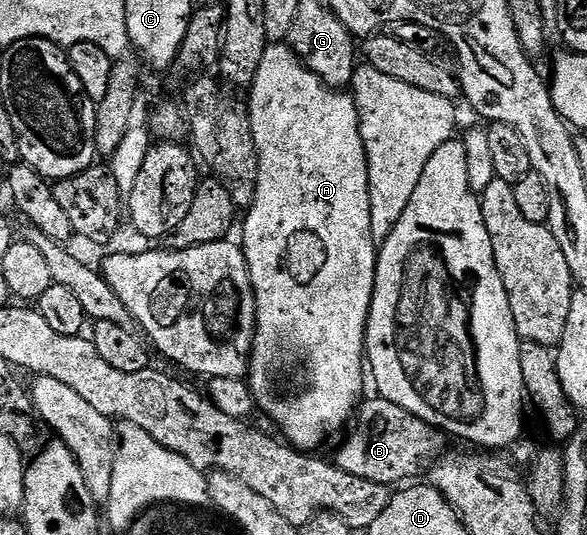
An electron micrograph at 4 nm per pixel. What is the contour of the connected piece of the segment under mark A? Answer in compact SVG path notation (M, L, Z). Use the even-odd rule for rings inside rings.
M285 42L267 46L264 57L260 61L260 69L256 69L254 82L248 88L248 94L250 94L248 106L252 137L256 141L258 150L258 184L254 201L245 212L246 224L242 227L242 239L240 238L242 252L246 255L246 264L250 267L250 280L254 286L254 300L258 310L252 350L248 358L248 384L257 410L262 410L282 430L281 438L289 446L303 453L314 453L319 450L317 447L329 435L336 434L342 426L345 428L351 422L363 398L362 371L364 375L366 322L370 316L376 266L376 244L372 237L372 209L370 208L366 150L360 133L360 121L353 94L342 89L328 87L324 81L320 81L320 77L316 77L316 73L308 70L298 58L298 54Z

